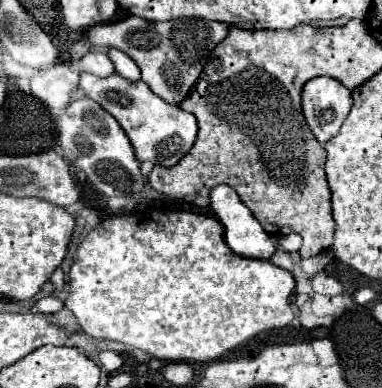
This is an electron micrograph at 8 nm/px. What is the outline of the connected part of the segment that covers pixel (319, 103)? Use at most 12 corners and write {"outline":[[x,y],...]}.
{"outline":[[335,78],[303,86],[303,116],[325,144],[351,108]]}

